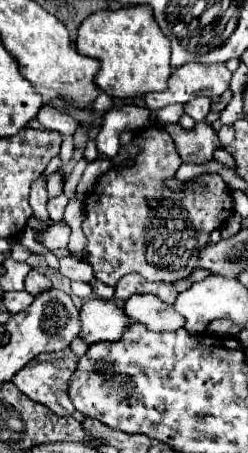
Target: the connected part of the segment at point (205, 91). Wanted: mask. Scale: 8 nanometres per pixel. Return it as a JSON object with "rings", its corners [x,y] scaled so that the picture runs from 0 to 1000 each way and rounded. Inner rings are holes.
{"rings":[[[730,143],[681,170],[673,201],[649,205],[593,205],[585,227],[609,245],[698,227],[754,227],[778,214],[875,214],[923,196],[931,157],[907,143]]]}

